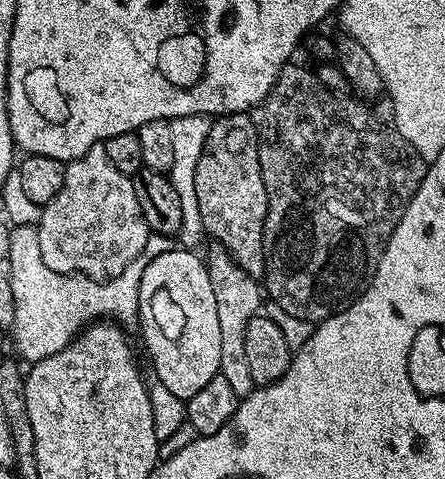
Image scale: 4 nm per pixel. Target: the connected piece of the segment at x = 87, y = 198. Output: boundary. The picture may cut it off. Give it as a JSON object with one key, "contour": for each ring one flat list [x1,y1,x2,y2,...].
{"contour":[[103,145,87,149,83,157,65,164,63,189,59,189,53,200,44,204,40,211,41,220,35,223,39,233,39,253,43,253,47,269,55,269,60,275,86,275,102,281,114,279,135,261,135,257,139,257,139,253,143,253,143,245,147,245,147,237,151,234,139,209,139,200,135,198,132,178,115,169]]}

